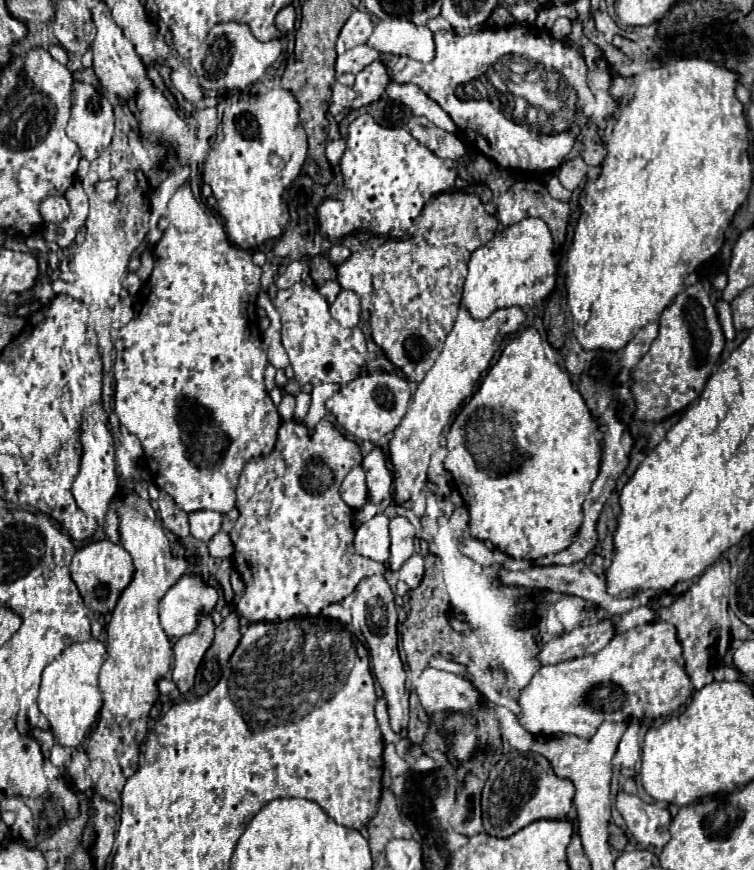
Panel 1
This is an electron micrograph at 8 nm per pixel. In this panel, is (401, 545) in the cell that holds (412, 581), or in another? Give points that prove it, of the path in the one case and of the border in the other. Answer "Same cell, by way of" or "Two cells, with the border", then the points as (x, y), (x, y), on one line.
Two cells, with the border (398, 572), (402, 565), (417, 550)

